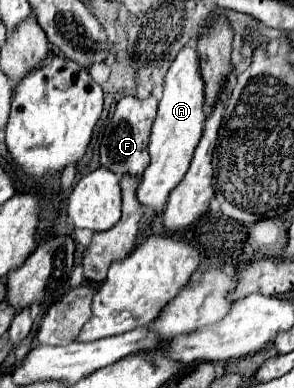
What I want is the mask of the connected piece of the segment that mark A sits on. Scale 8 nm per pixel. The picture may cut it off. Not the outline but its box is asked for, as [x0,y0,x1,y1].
[138,43,206,211]

